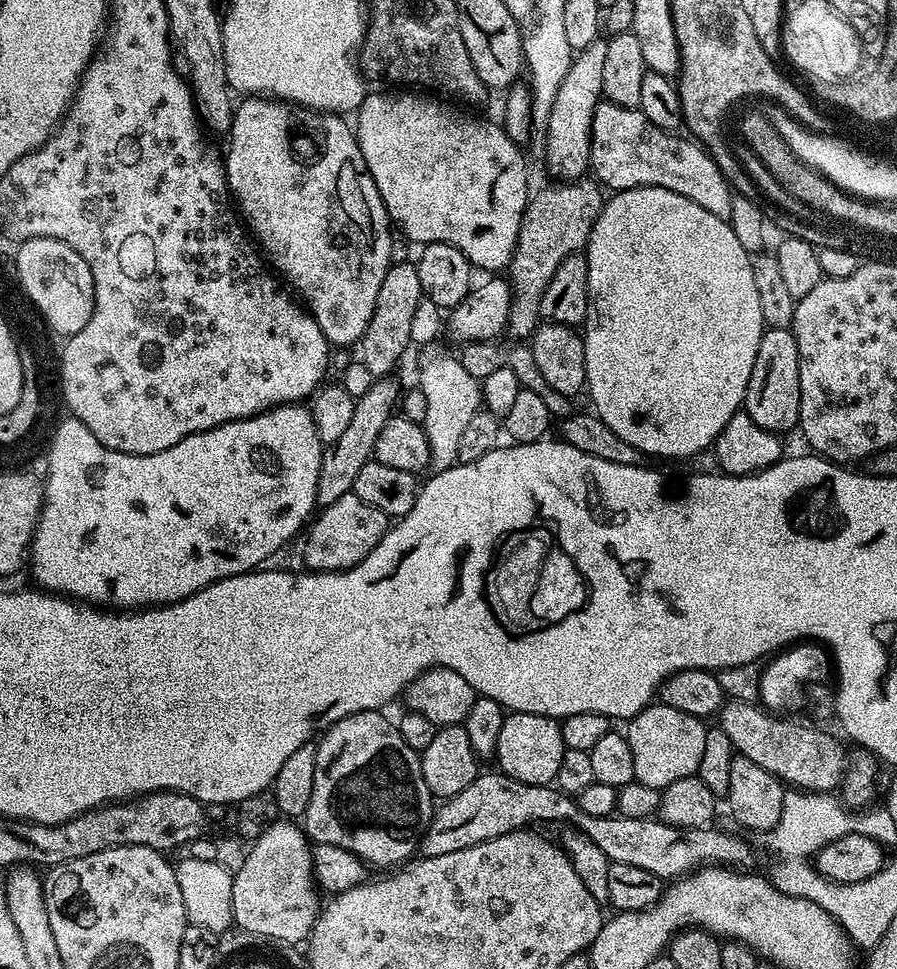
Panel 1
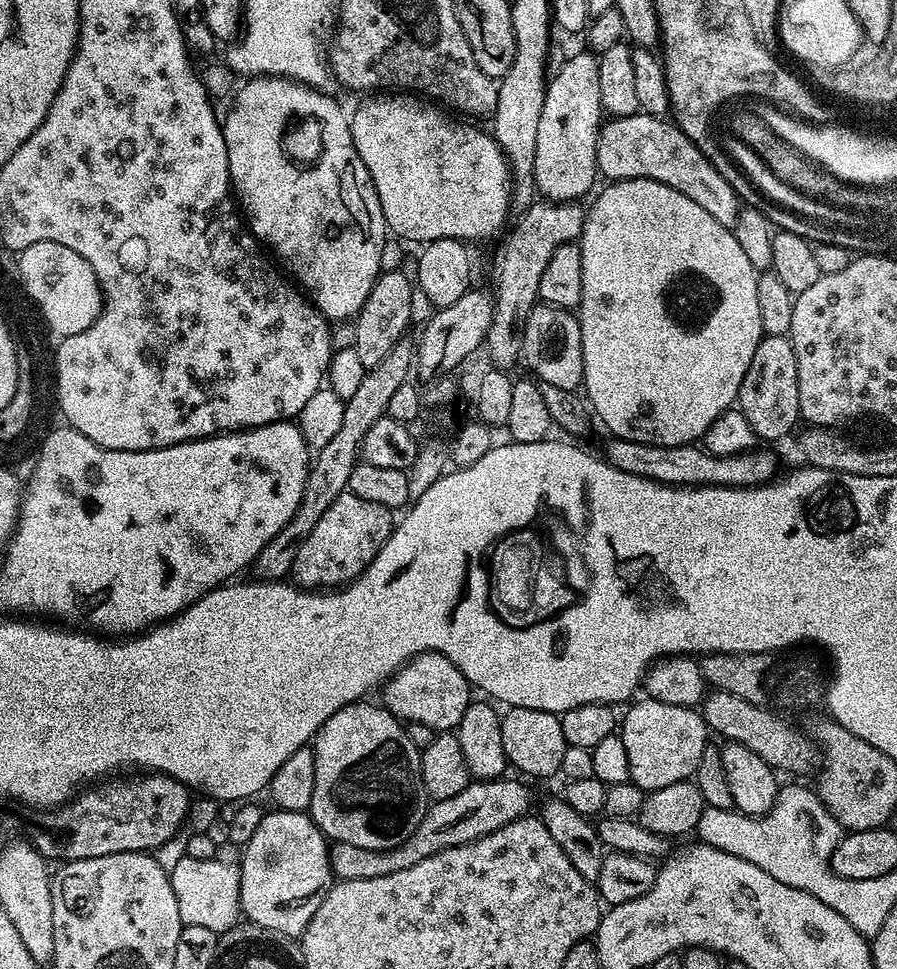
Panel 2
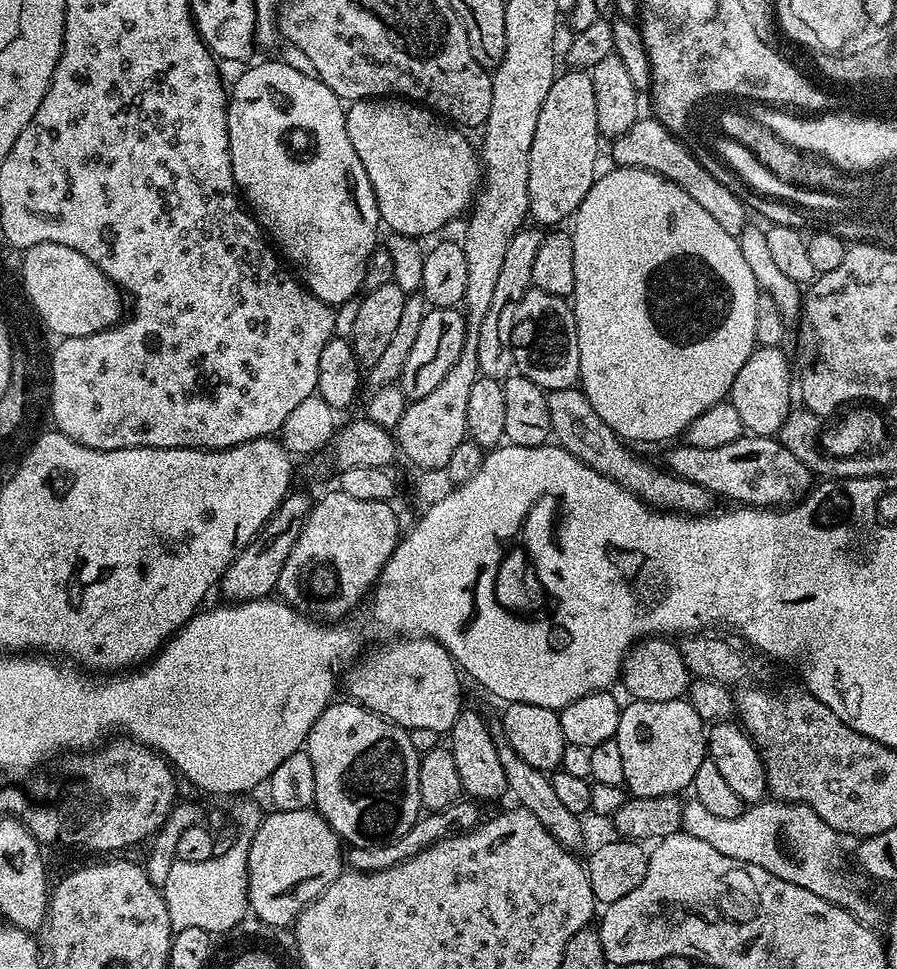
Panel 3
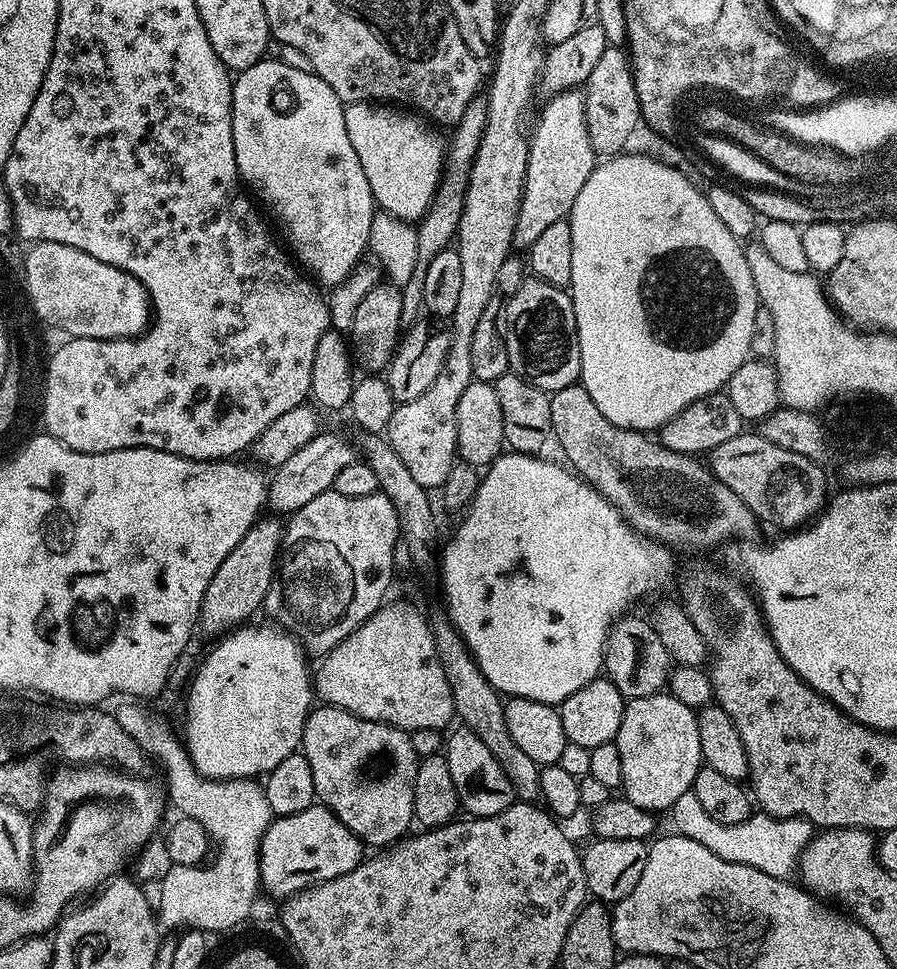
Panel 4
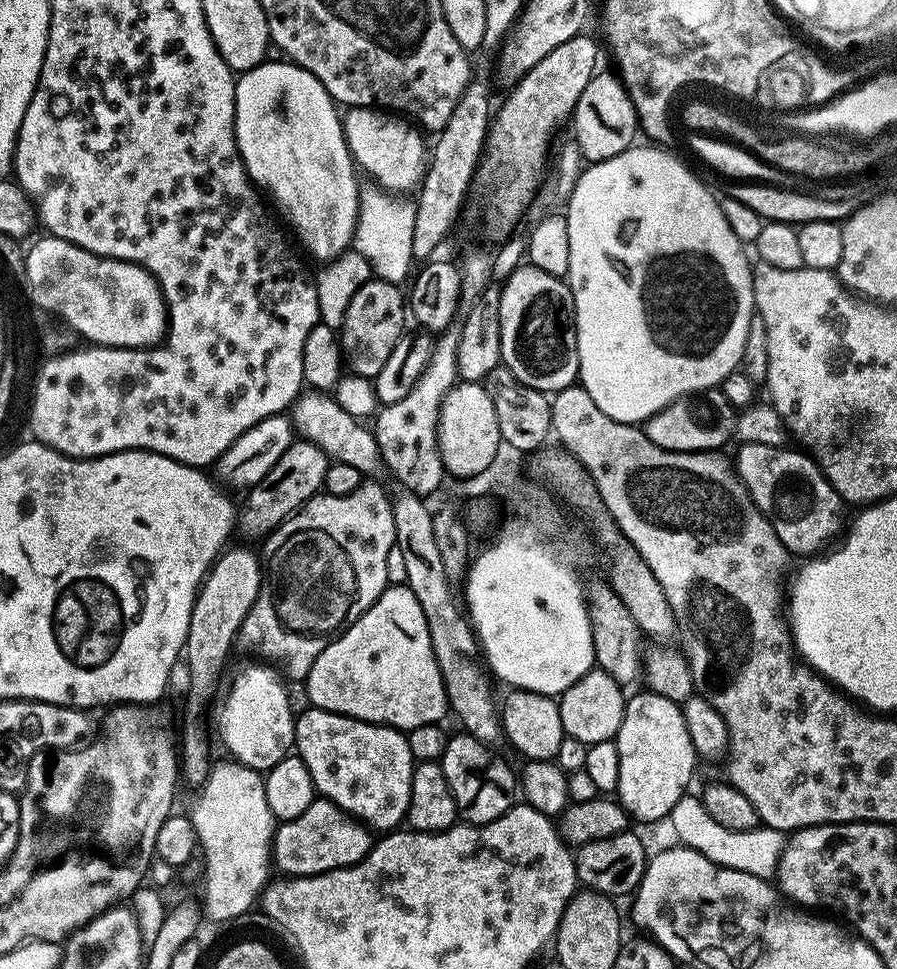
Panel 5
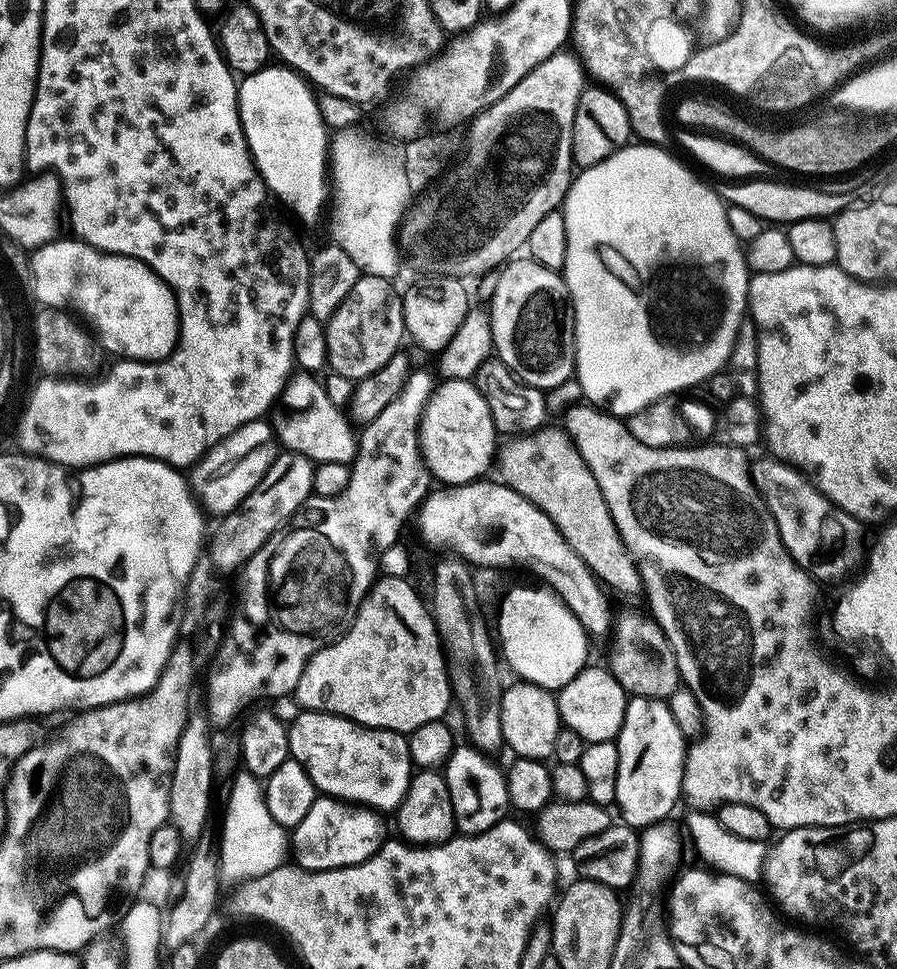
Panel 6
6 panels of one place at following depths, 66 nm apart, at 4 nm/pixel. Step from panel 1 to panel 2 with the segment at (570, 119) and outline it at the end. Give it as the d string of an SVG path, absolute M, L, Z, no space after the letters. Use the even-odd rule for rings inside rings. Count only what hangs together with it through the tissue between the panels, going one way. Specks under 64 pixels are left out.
M583 50L570 57L549 79L538 120L534 172L537 193L551 203L571 203L583 199L598 180L597 138L604 118L599 89L599 57Z

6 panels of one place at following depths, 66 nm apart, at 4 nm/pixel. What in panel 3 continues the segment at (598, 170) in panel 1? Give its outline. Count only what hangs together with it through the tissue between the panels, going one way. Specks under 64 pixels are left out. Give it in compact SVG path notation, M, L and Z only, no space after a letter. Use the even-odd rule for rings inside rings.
M641 118L637 120L626 134L615 137L611 141L612 156L616 159L615 163L621 168L645 168L686 190L706 214L714 217L714 222L726 230L726 234L739 237L744 228L749 227L750 209L737 193L732 192L726 186L718 182L718 178L711 170L711 167L701 162L699 155L691 152L679 135L672 132L666 126L662 126L655 118Z

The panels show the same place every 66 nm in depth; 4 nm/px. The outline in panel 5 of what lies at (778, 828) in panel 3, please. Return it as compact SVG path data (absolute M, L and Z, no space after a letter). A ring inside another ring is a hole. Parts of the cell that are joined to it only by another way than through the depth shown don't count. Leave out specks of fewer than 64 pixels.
M686 794L674 806L670 823L676 831L676 836L685 848L698 850L710 862L714 862L723 868L730 870L742 870L746 874L754 874L758 878L771 881L780 871L780 859L786 847L785 833L779 832L777 828L761 826L754 830L735 832L726 830L726 826L718 826L710 814L706 814L706 806L699 795Z

